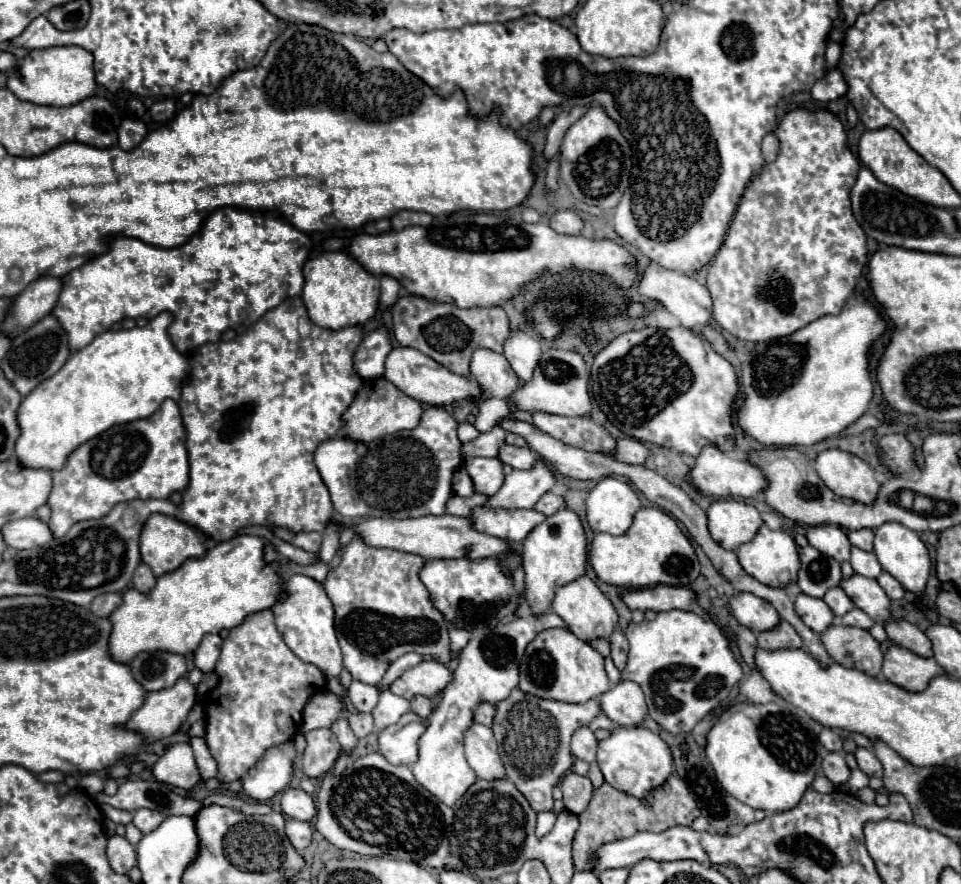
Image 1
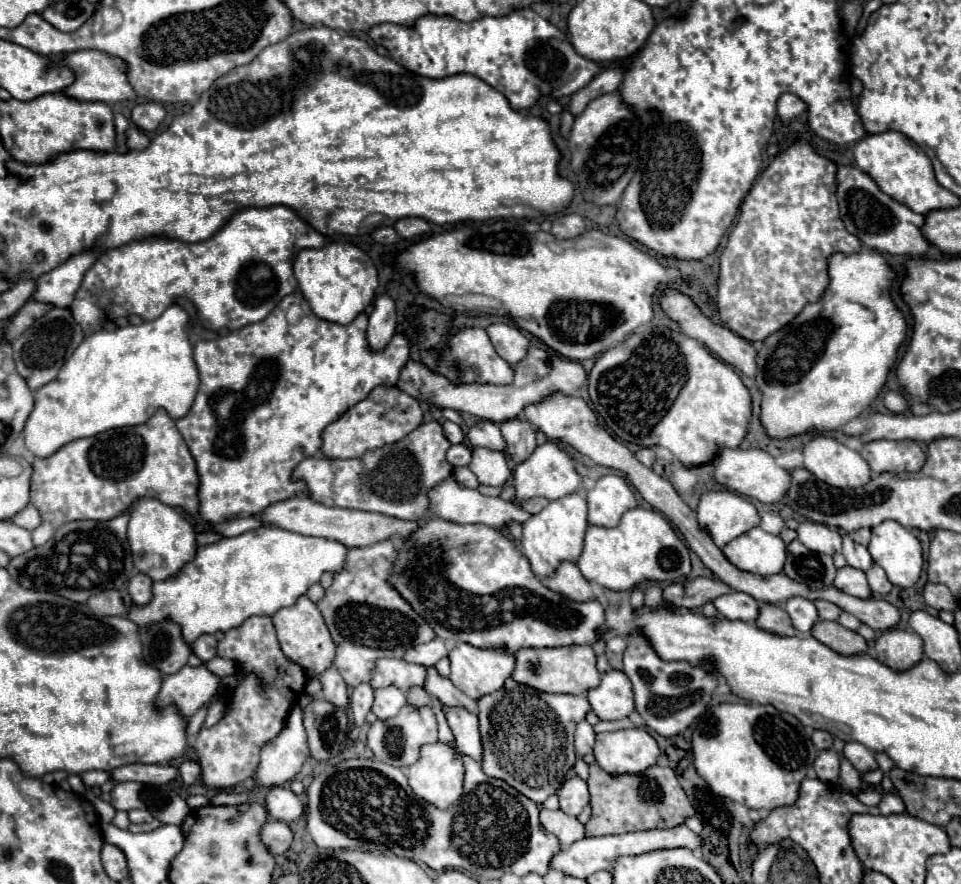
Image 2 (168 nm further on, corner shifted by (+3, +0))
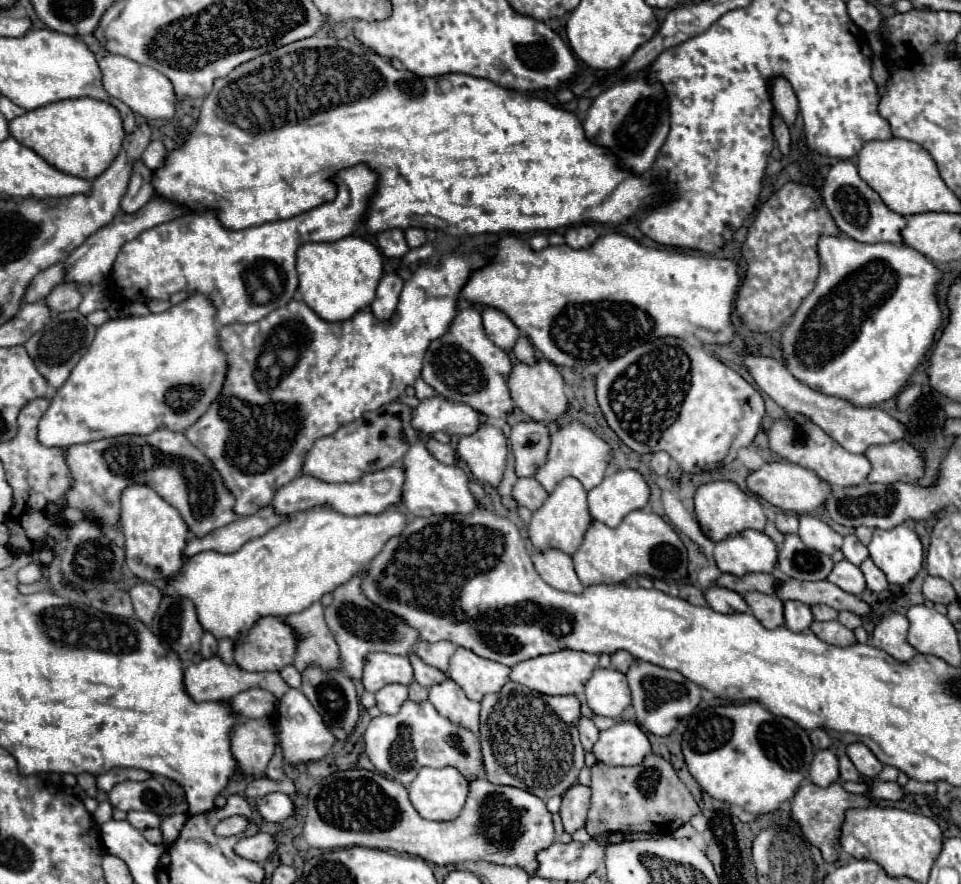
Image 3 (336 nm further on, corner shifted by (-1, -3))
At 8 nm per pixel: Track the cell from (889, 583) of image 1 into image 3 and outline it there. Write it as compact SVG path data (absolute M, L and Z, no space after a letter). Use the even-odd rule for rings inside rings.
M867 558L863 564L861 564L861 570L865 574L865 580L867 580L867 588L871 592L883 592L889 588L889 582L887 582L887 576L883 574L883 570L879 570L875 566L875 562L871 558Z

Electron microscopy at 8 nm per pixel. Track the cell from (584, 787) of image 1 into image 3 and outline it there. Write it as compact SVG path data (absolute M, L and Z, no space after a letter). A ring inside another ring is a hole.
M575 784L563 794L563 802L561 802L559 814L563 818L565 832L573 834L577 828L581 828L585 824L589 798L591 798L591 788L583 786L583 784Z

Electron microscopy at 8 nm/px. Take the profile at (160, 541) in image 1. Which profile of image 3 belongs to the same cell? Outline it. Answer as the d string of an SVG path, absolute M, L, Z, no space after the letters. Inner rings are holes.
M135 484L121 494L121 524L125 536L125 562L137 578L153 582L157 578L171 578L183 568L187 560L183 550L187 546L189 526L183 522L181 514L149 486Z

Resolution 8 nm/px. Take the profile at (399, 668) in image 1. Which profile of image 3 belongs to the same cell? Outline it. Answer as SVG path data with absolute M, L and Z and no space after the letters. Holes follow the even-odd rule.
M419 642L415 646L415 654L429 666L435 666L443 672L447 672L447 666L449 666L449 658L451 654L455 652L455 646L451 642Z

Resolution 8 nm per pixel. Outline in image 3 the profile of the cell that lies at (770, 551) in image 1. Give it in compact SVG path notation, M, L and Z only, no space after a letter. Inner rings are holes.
M745 530L739 536L717 542L713 556L721 572L737 576L751 572L773 574L777 568L779 550L765 532Z

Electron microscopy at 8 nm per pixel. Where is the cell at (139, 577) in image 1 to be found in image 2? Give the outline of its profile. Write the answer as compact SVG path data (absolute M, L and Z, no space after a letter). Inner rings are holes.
M137 573L135 577L131 577L131 581L129 581L129 595L131 595L135 605L143 607L143 605L147 605L151 601L151 597L153 597L151 585L153 585L153 581L147 575L143 575L143 573Z

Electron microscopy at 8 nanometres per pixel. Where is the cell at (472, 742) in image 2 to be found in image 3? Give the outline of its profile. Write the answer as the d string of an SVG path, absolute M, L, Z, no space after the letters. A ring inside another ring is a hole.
M451 678L429 688L429 702L447 720L479 732L479 702L469 700Z

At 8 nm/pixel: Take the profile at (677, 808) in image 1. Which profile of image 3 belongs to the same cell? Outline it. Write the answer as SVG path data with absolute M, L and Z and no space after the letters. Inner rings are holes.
M649 754L643 764L633 768L623 766L607 766L597 762L591 768L591 808L587 816L587 832L589 836L603 836L611 832L633 834L633 832L647 832L647 834L671 834L691 816L699 814L699 806L685 784L675 774L675 768L669 760Z

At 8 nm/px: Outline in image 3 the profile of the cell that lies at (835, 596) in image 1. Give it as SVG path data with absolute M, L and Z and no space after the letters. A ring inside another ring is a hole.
M825 604L811 606L811 612L813 612L815 620L821 620L821 622L825 622L825 620L837 620L837 614L839 614L837 610L833 610L833 608L825 606Z

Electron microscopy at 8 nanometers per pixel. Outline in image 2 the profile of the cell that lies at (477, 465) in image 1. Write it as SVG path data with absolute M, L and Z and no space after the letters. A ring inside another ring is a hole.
M473 447L473 459L469 463L469 469L477 475L479 483L501 487L511 477L511 471L507 467L503 451L487 449L487 447Z

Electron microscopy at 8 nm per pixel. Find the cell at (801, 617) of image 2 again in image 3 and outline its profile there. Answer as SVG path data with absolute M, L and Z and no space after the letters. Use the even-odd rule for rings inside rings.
M785 602L785 626L795 632L809 630L813 622L811 608L803 602Z

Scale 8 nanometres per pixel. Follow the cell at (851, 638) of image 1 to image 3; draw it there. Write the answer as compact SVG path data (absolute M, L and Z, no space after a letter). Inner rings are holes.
M813 622L811 632L833 646L853 646L857 642L855 634L839 622Z

